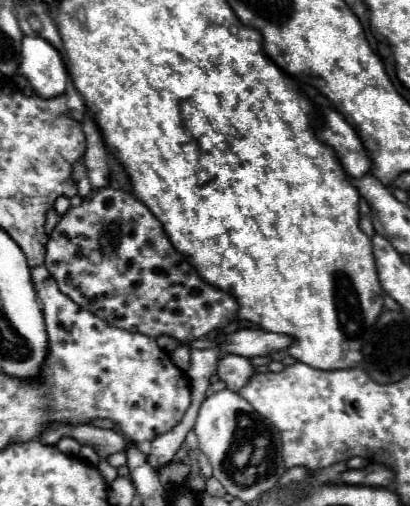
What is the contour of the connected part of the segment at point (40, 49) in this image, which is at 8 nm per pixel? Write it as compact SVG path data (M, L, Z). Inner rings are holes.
M37 35L23 39L21 69L17 69L17 71L19 71L19 75L23 75L31 83L33 91L39 97L59 97L67 89L67 69L63 65L61 55L57 53L57 49L53 45L49 45L45 39L41 39Z

